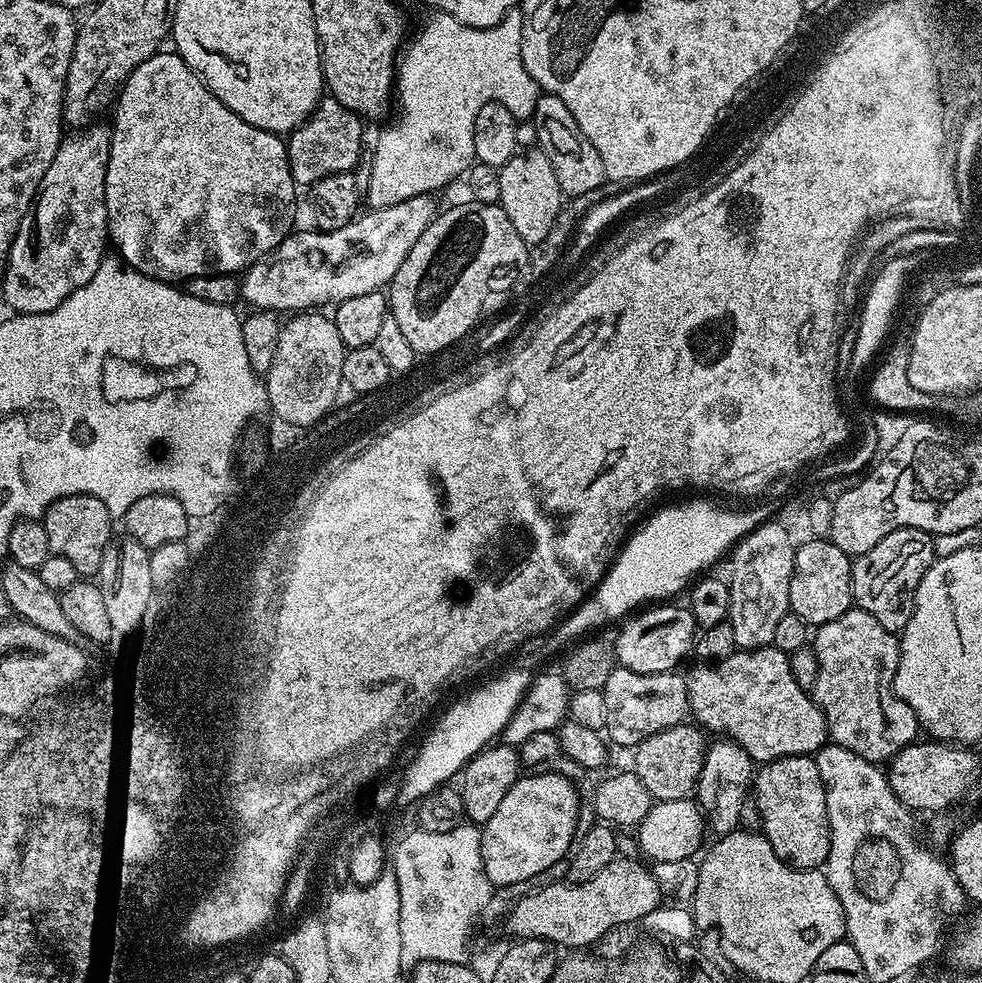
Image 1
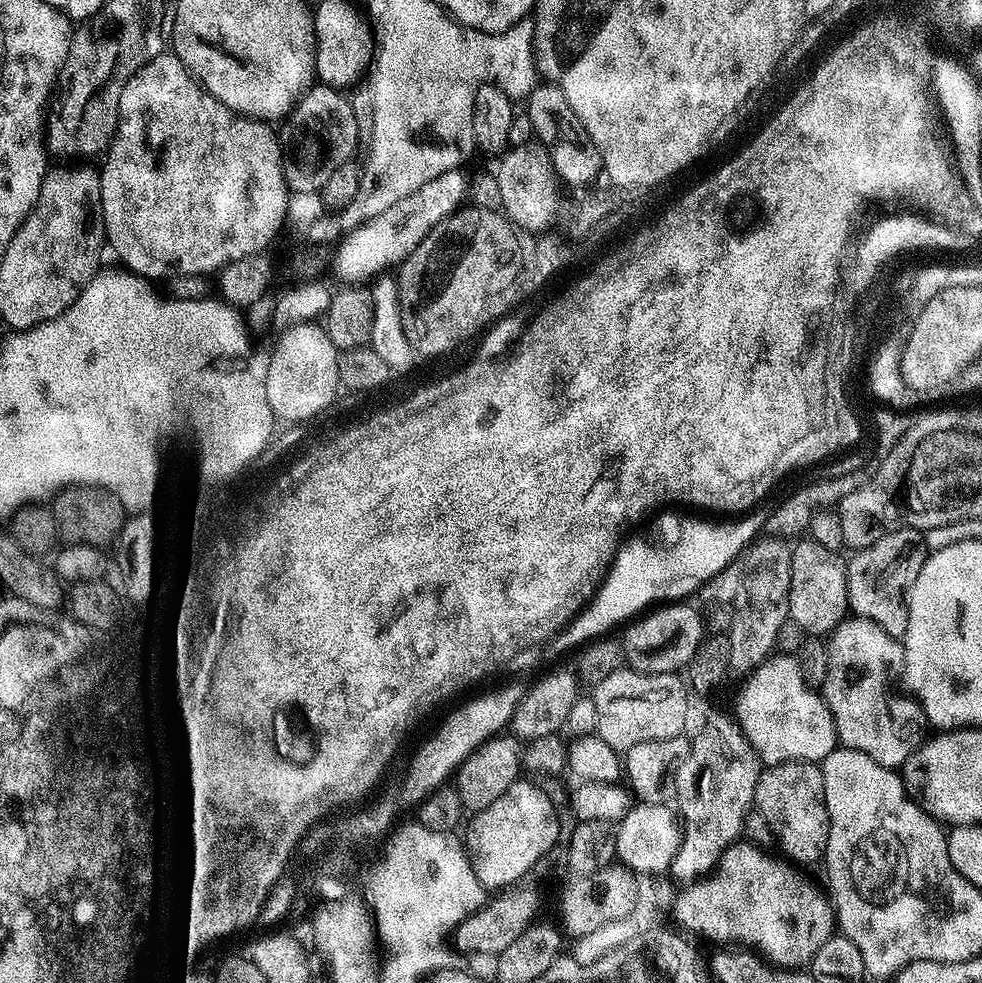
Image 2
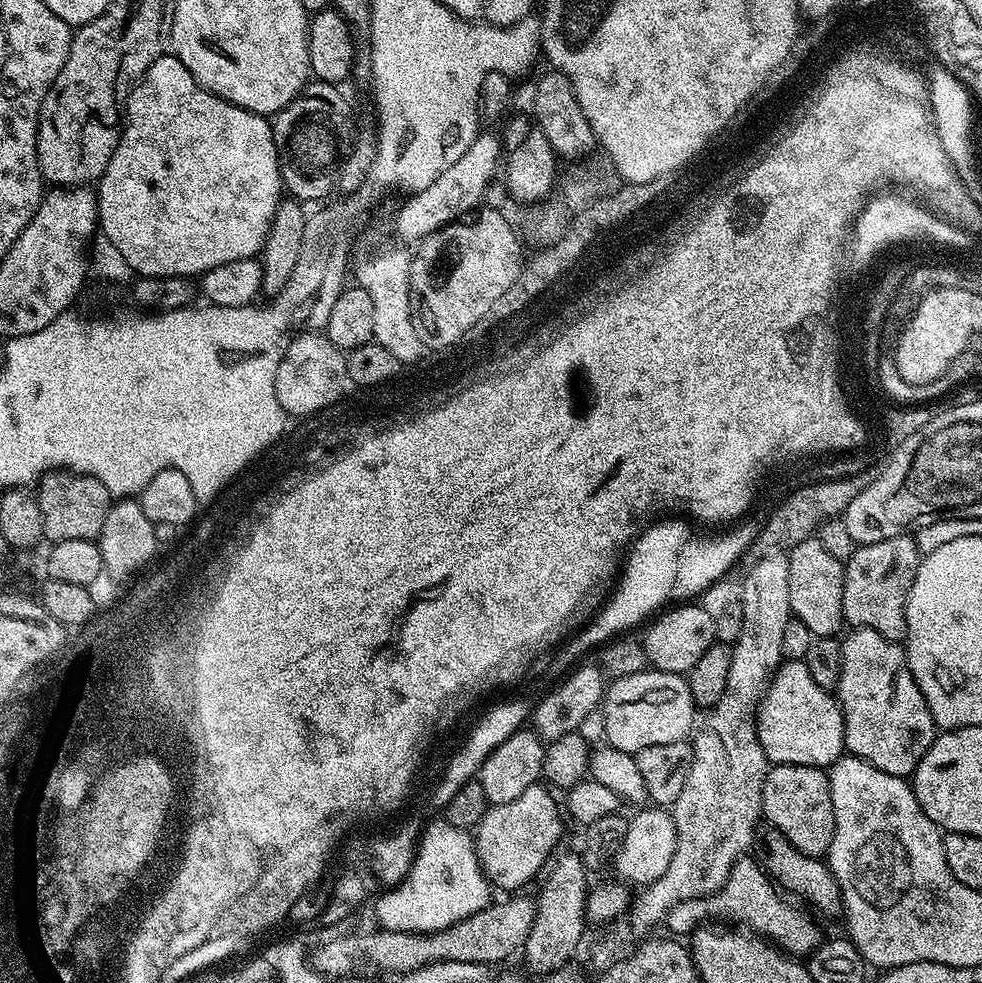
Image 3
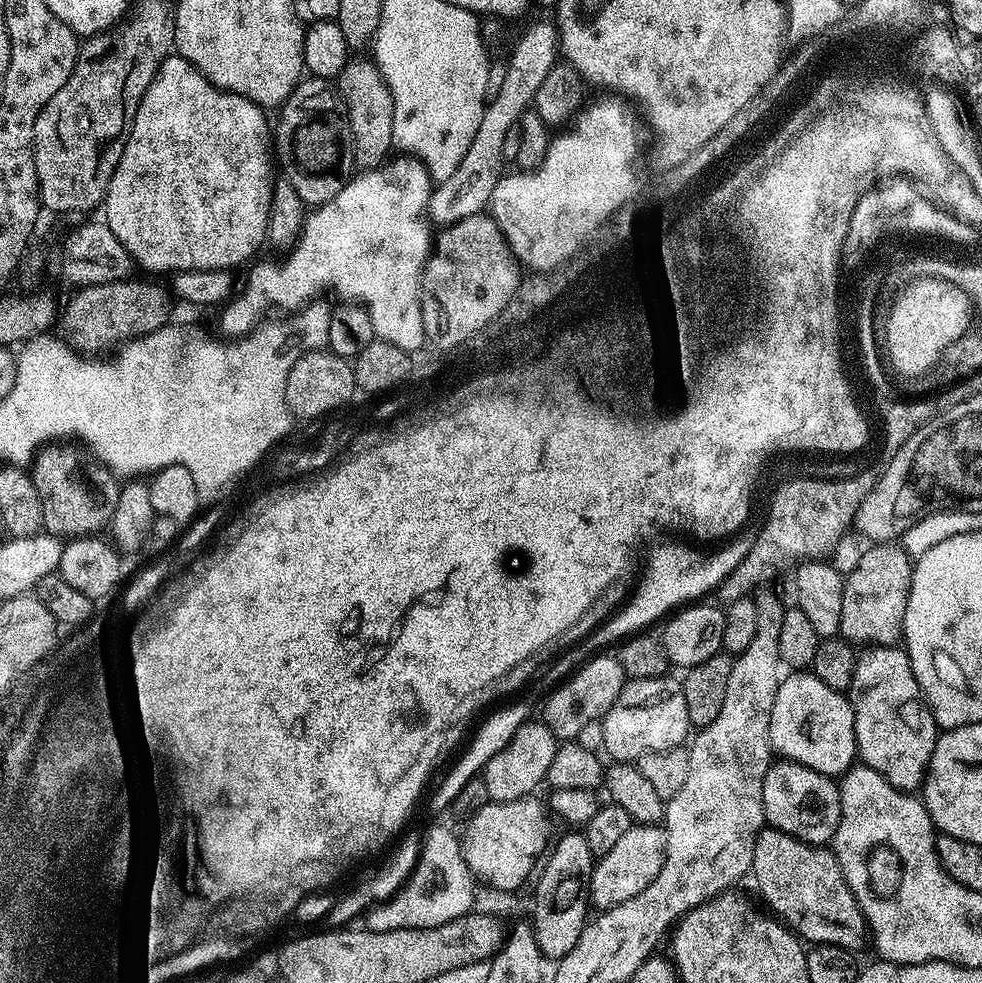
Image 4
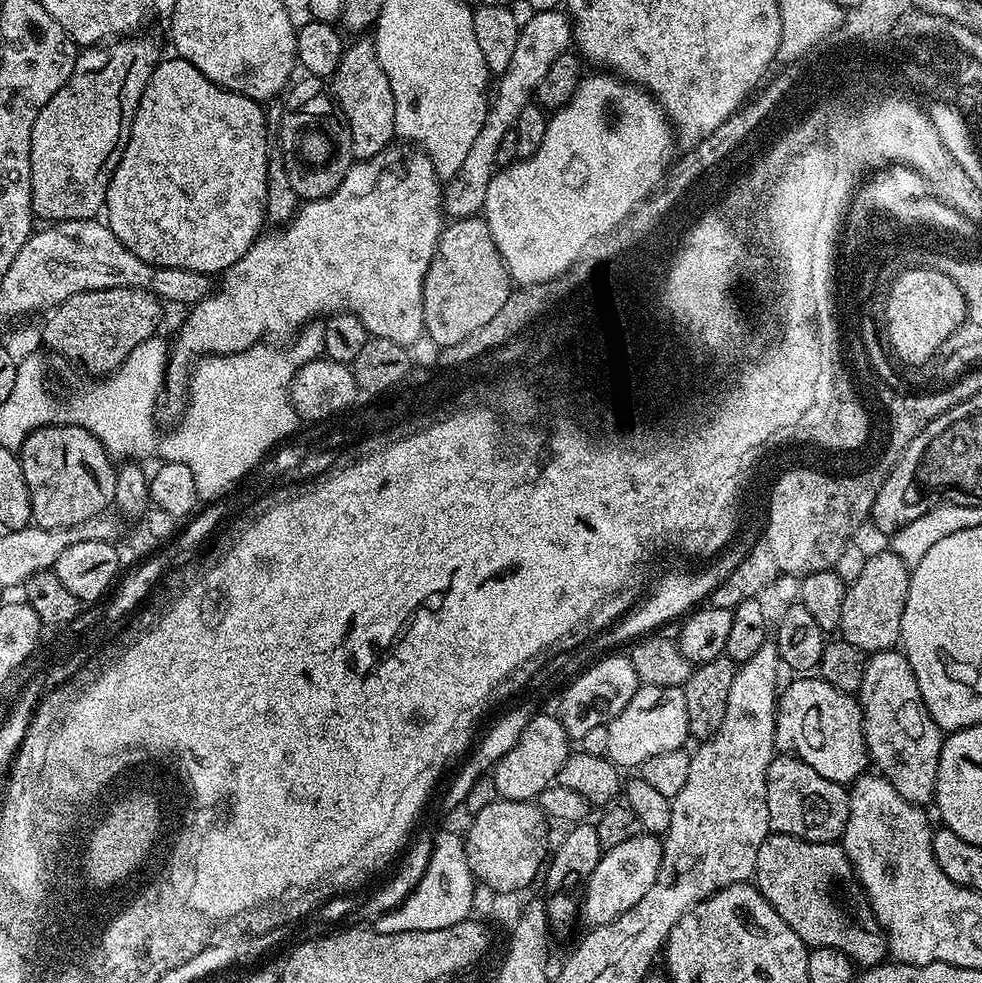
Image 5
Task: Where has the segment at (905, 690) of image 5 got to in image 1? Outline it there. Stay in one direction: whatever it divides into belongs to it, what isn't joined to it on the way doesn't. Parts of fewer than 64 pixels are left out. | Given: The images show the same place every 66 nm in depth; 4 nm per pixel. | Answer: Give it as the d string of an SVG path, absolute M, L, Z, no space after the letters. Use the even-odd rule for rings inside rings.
M853 606L848 609L846 614L842 614L842 618L834 618L834 622L826 622L825 624L819 625L811 637L810 646L816 651L816 657L818 658L818 678L814 682L810 695L815 700L816 705L822 710L831 743L837 744L842 750L854 750L854 754L858 754L867 760L887 762L892 757L898 755L906 745L913 743L917 739L916 732L919 733L921 731L921 726L916 721L914 710L910 710L910 706L906 706L906 702L898 699L895 690L892 688L896 667L900 661L900 641L897 633L886 630L886 626L881 626L871 614L866 614L866 610Z

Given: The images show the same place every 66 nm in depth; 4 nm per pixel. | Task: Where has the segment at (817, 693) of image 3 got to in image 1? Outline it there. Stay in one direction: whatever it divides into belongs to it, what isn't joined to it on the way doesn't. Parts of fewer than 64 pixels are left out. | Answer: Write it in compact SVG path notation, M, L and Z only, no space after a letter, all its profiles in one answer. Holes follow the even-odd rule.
M769 646L737 650L725 660L697 663L697 668L686 676L691 719L709 733L726 734L727 739L740 744L749 758L760 764L768 764L771 760L787 756L812 756L829 739L828 727L815 700L802 690L802 686L798 686L798 682L794 682L788 658L789 653Z

